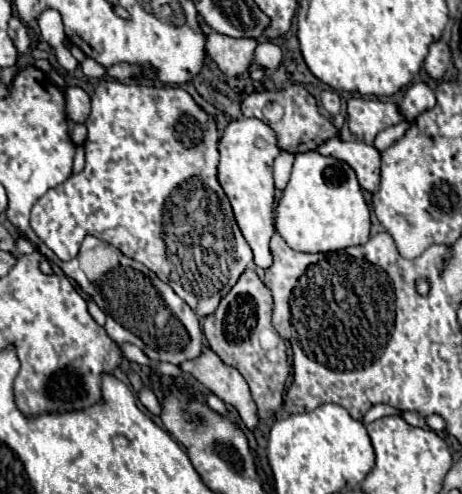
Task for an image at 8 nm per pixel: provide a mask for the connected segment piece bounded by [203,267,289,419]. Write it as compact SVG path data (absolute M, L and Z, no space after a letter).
M249 267L237 285L221 299L217 311L209 315L203 323L205 339L209 347L221 357L225 365L235 367L251 387L253 401L257 403L257 413L261 419L269 419L283 407L285 381L289 377L287 347L271 325L273 295L269 287L259 279L257 271Z

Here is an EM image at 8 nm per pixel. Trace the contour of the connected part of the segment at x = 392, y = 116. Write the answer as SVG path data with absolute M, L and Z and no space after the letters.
M351 97L347 101L347 113L349 113L347 121L351 133L357 139L363 139L365 143L373 143L373 137L381 129L401 121L401 115L397 113L397 105L379 99Z

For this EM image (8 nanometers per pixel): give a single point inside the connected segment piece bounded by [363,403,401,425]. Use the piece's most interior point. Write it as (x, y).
(382, 410)

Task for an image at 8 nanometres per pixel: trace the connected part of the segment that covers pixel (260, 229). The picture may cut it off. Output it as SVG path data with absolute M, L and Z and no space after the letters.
M237 119L225 129L219 141L219 183L229 197L237 225L253 249L255 265L267 269L273 263L269 241L275 233L275 183L273 183L273 161L281 153L277 147L277 133L259 119Z

